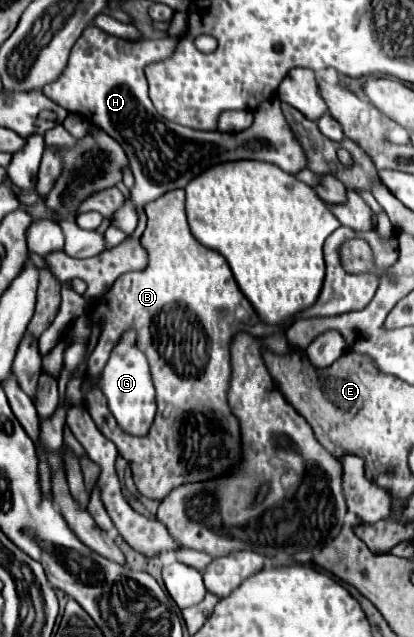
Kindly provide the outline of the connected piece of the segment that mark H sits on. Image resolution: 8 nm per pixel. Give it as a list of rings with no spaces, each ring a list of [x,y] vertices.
[[[88,26],[76,40],[66,70],[56,82],[42,88],[50,100],[72,114],[86,116],[124,148],[134,174],[134,186],[124,200],[124,208],[118,208],[118,212],[110,216],[110,226],[120,228],[128,236],[138,226],[140,210],[144,210],[148,202],[160,198],[168,190],[184,188],[198,172],[204,172],[214,164],[252,158],[276,164],[290,174],[298,174],[308,166],[304,148],[290,130],[278,98],[264,102],[254,112],[254,124],[236,134],[192,130],[162,118],[148,98],[144,66],[168,58],[176,44],[178,40],[168,36],[160,40],[124,40],[106,34],[96,26]]]

